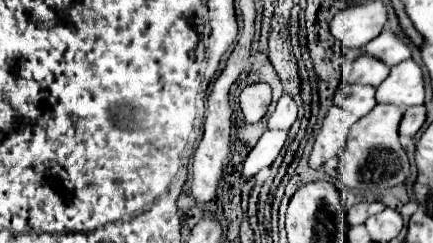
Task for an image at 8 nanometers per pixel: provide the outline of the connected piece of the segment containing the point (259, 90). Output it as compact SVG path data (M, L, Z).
M263 82L245 86L239 96L239 106L241 106L243 118L249 124L259 122L265 116L269 104L271 104L271 88L269 88L269 84L263 84Z

